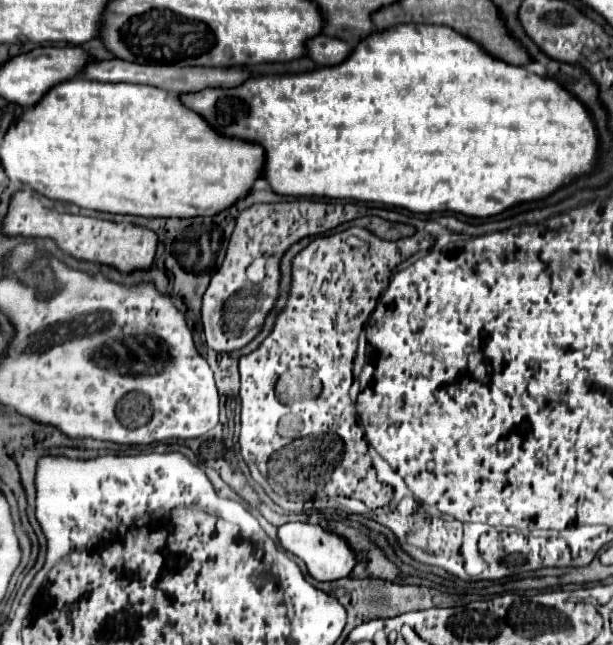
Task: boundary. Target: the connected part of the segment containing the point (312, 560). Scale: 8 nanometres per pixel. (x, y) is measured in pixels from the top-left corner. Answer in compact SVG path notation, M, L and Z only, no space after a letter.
M289 522L289 524L283 524L279 526L277 530L277 538L279 538L279 544L291 552L293 556L301 558L309 570L309 574L315 578L315 580L339 580L339 578L347 578L355 566L355 556L351 552L351 548L347 546L347 542L333 534L333 532L327 532L323 530L321 526L313 526L313 524L303 524L303 522Z

